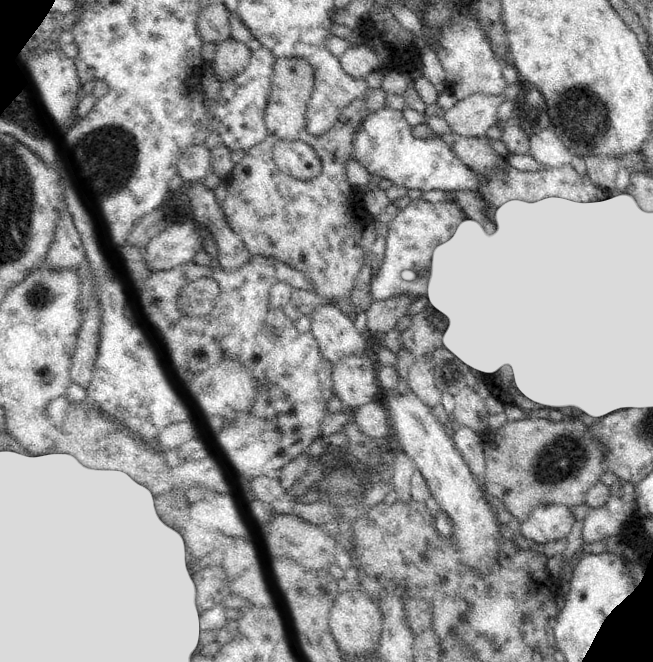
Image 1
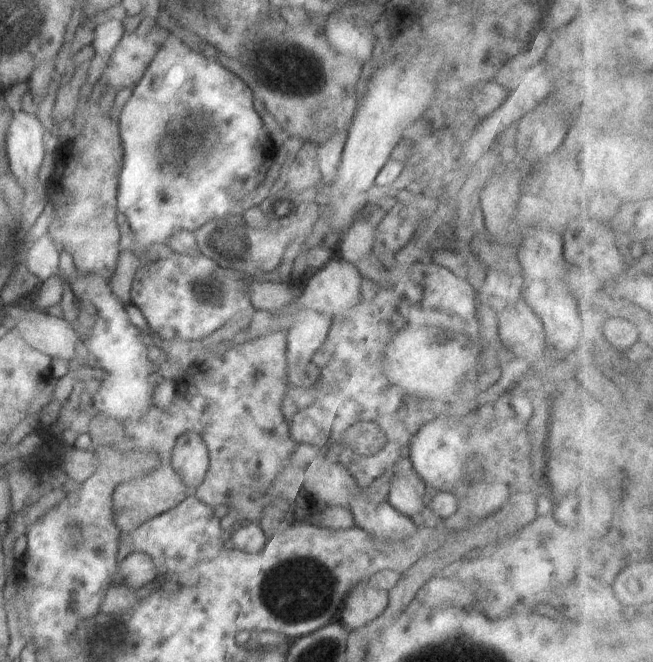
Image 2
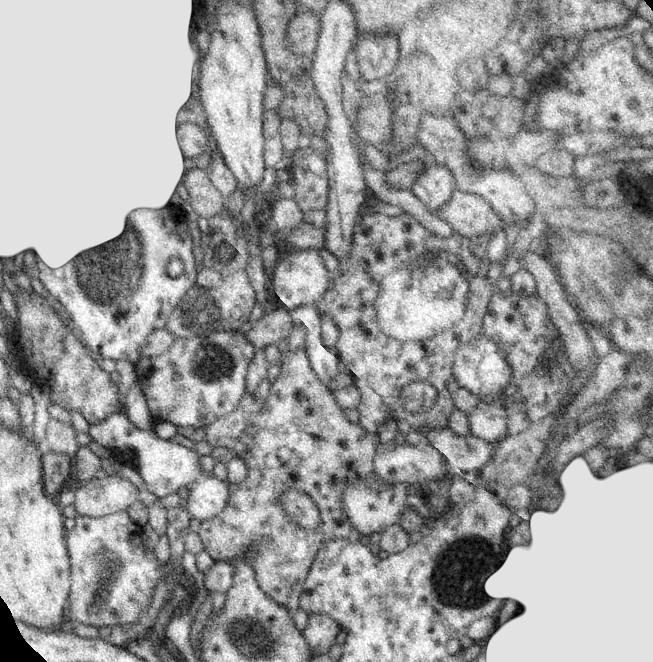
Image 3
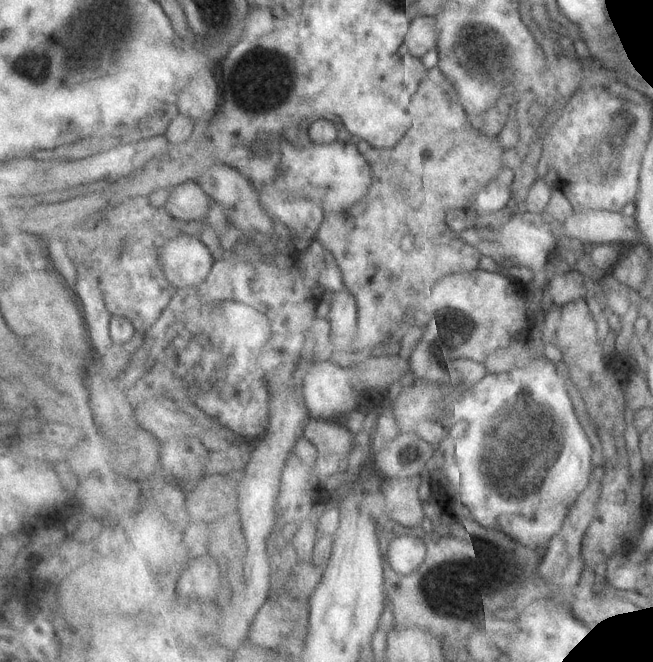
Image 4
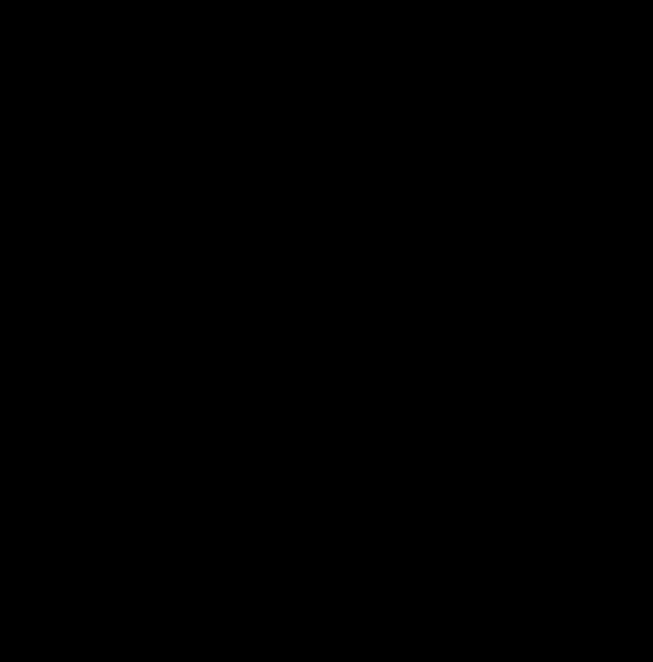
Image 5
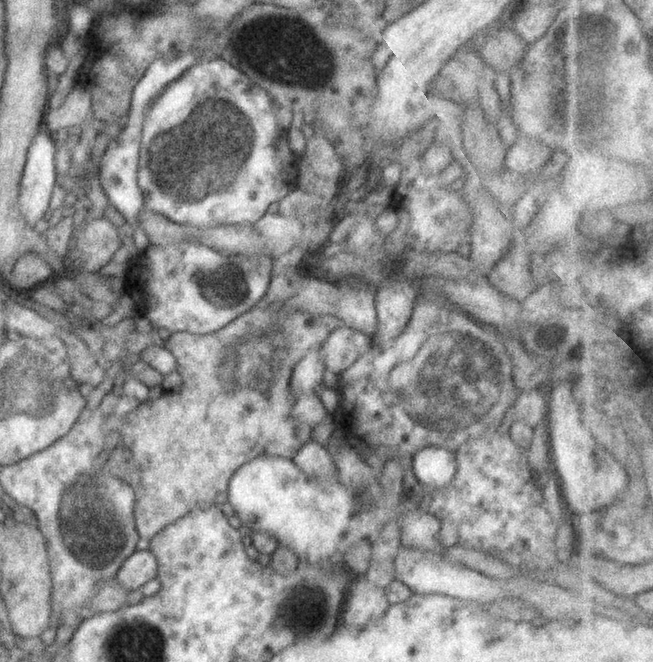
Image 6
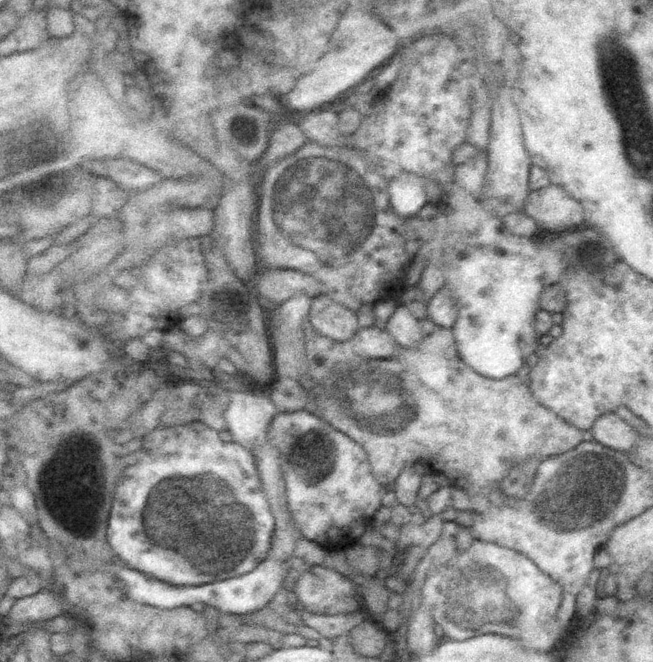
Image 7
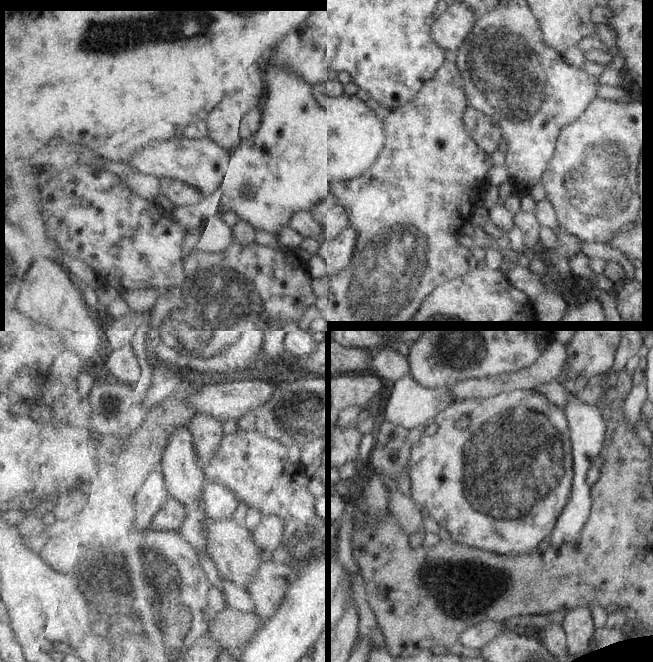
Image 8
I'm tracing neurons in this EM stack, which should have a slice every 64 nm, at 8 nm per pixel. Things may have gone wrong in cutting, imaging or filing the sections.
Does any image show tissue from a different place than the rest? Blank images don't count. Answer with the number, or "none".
none

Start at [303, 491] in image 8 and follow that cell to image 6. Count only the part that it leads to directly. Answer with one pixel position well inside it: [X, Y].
[432, 210]

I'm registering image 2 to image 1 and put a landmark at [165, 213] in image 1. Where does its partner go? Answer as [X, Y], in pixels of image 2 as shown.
[311, 513]

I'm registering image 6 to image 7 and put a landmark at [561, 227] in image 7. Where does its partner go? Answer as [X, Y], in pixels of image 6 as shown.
[347, 596]

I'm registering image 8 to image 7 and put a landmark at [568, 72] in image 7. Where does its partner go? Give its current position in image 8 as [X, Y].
[95, 88]

